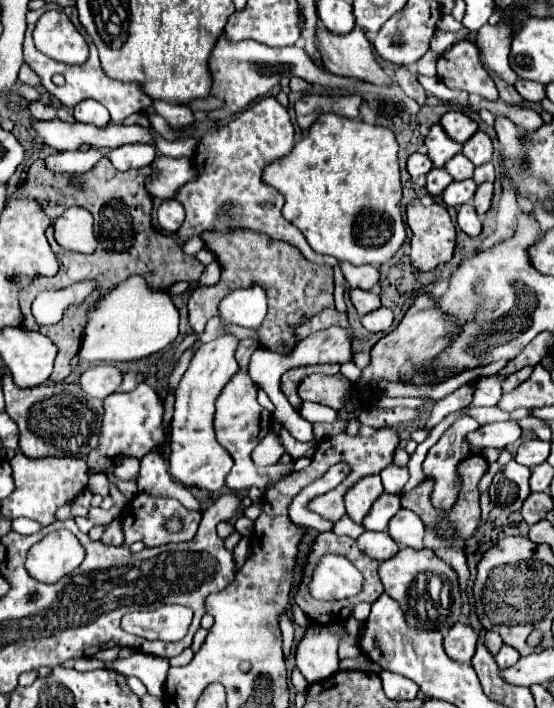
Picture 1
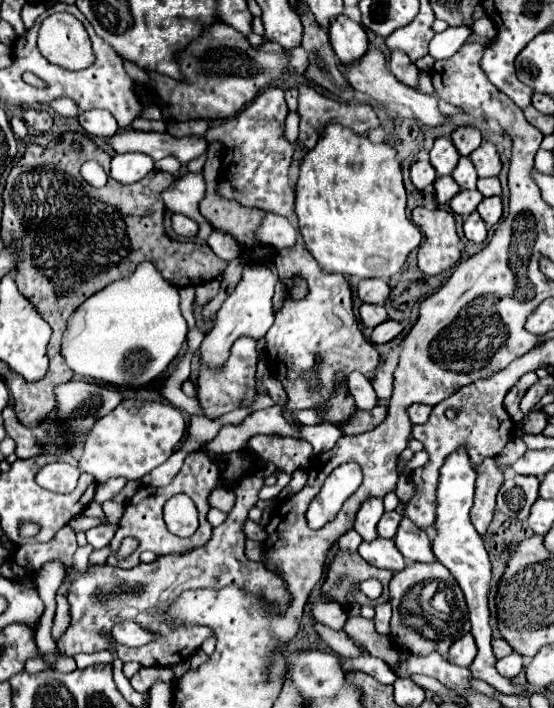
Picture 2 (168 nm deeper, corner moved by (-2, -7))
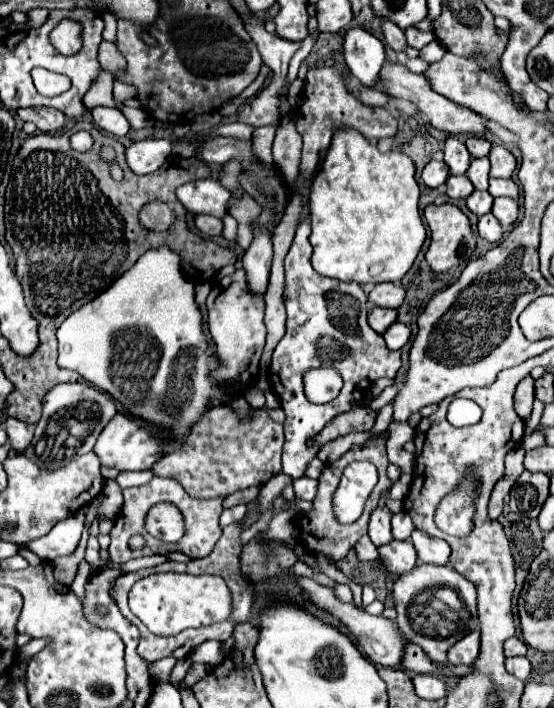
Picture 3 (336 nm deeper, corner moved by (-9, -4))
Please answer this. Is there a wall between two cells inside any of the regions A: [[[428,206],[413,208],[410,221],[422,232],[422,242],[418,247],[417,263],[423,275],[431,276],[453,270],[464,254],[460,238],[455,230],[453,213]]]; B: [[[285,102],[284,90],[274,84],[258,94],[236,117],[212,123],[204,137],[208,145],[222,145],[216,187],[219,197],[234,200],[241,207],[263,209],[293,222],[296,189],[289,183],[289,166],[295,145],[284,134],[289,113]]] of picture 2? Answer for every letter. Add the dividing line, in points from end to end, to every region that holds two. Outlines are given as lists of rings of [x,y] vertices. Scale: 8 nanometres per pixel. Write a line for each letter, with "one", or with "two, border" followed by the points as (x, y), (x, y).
A: one
B: one

